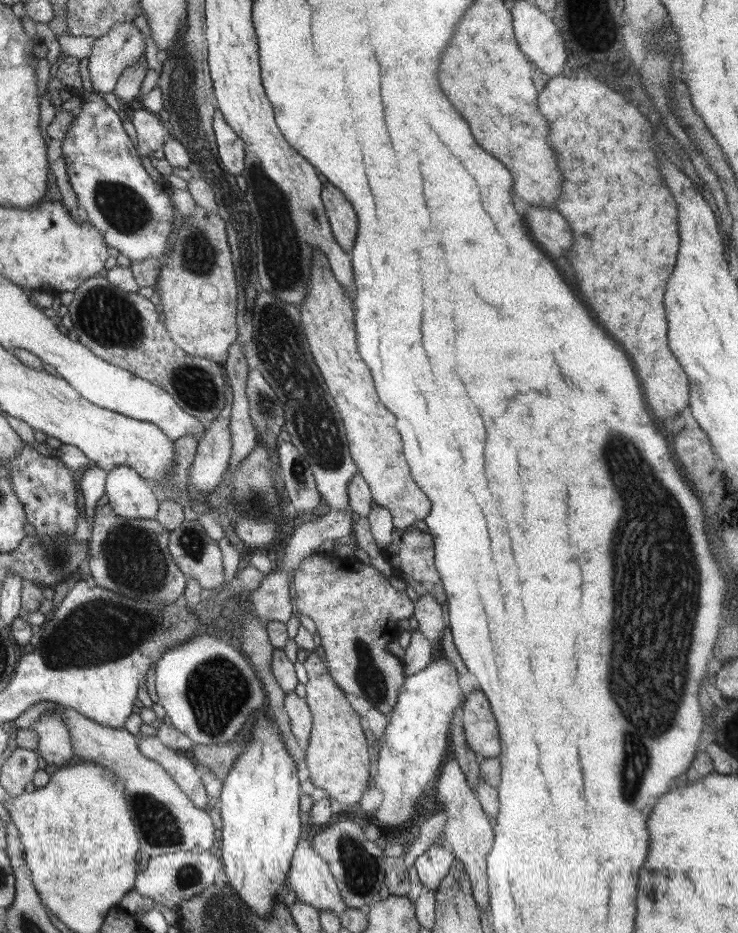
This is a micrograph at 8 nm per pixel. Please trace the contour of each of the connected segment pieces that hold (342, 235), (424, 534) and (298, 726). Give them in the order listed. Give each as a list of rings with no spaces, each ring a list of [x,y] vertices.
[[[322,178],[320,197],[335,242],[346,252],[354,247],[357,219],[344,194]]]
[[[412,526],[404,532],[393,530],[391,536],[391,546],[379,549],[391,570],[397,570],[404,584],[411,586],[418,597],[421,594],[431,594],[437,604],[445,604],[446,596],[438,572],[434,567],[433,540],[428,531],[420,531],[415,526]]]
[[[289,692],[284,695],[284,709],[289,717],[291,732],[297,740],[301,754],[306,754],[310,728],[312,725],[311,713],[308,706],[301,697],[297,697],[295,693]]]

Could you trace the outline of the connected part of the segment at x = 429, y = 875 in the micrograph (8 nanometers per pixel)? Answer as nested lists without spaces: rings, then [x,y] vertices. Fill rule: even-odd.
[[[435,843],[417,856],[413,864],[422,888],[435,891],[447,874],[453,859],[451,852]]]

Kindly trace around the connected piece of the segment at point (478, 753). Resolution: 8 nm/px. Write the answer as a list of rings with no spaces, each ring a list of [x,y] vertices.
[[[479,689],[463,700],[461,728],[468,750],[478,759],[494,758],[500,754],[495,719],[489,703]]]

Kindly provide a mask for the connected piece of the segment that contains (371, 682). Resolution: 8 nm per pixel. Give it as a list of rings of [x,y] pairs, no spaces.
[[[327,553],[306,556],[298,564],[292,579],[297,610],[315,623],[320,636],[328,676],[345,695],[367,700],[370,708],[382,712],[385,720],[388,720],[396,703],[396,692],[405,676],[401,659],[386,651],[385,646],[398,635],[397,623],[413,615],[414,604],[405,595],[405,591],[397,591],[391,587],[389,581],[381,578],[374,567],[369,568],[365,564],[361,566],[353,558],[341,559]]]

